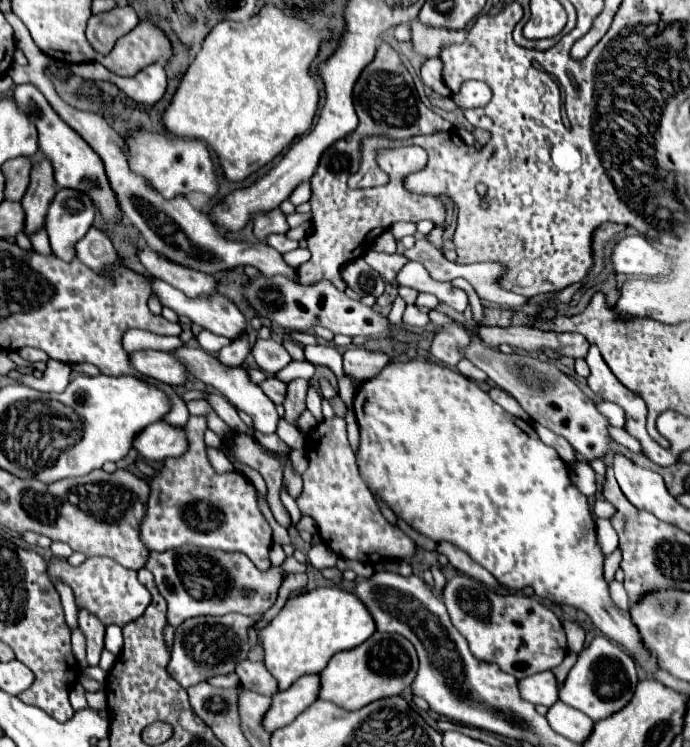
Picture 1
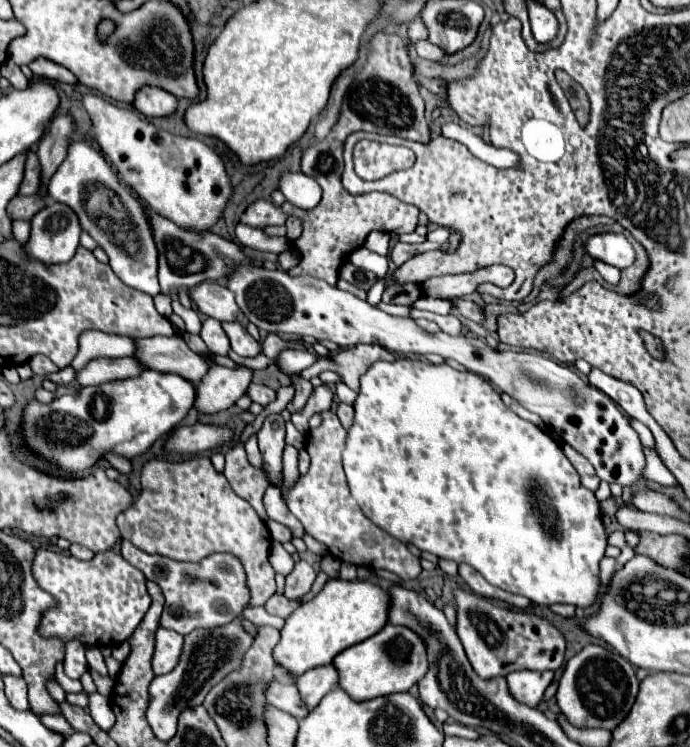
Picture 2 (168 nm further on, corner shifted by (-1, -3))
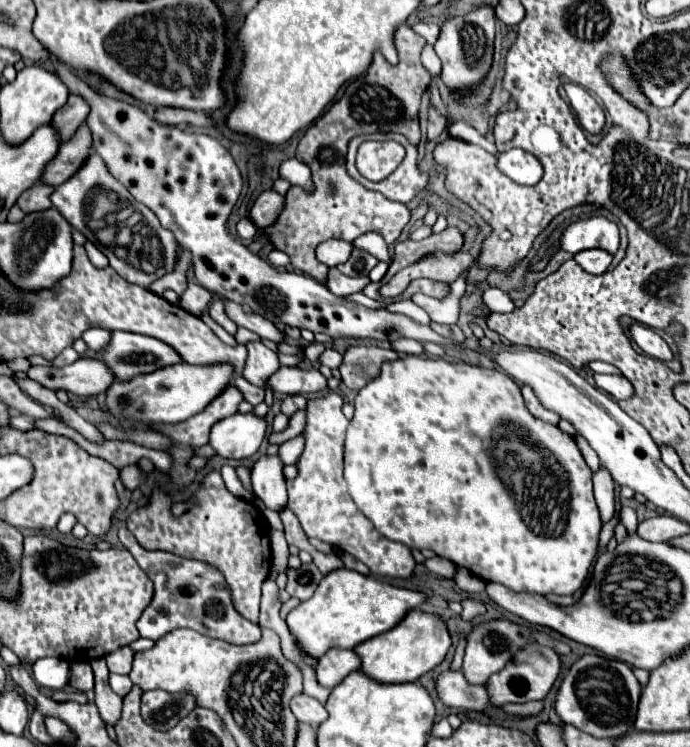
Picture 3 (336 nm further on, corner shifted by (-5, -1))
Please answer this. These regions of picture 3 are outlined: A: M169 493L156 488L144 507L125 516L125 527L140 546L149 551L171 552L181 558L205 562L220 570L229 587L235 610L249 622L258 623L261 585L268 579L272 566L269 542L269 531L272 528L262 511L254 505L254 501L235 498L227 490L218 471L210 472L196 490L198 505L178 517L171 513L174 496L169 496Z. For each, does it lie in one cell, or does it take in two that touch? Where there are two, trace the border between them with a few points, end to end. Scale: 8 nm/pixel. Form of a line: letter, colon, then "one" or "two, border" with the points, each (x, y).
A: one

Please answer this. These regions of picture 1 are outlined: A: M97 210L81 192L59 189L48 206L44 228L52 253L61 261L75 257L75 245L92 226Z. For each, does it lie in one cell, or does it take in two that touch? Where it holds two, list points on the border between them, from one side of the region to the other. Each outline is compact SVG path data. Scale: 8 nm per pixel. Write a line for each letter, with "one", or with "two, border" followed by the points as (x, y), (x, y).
A: one

